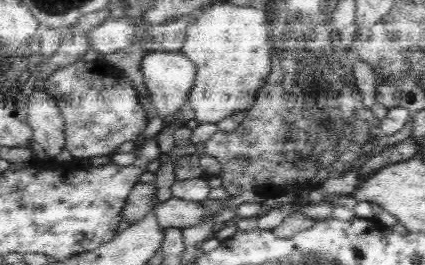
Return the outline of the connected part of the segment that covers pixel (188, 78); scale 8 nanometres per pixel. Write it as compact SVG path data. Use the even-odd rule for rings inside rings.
M153 51L148 53L140 62L140 71L145 77L146 87L151 92L152 103L157 110L157 116L152 118L143 130L144 140L133 151L137 157L140 155L144 142L162 130L163 119L170 114L179 114L181 108L190 104L188 92L191 90L195 78L194 64L180 51Z

